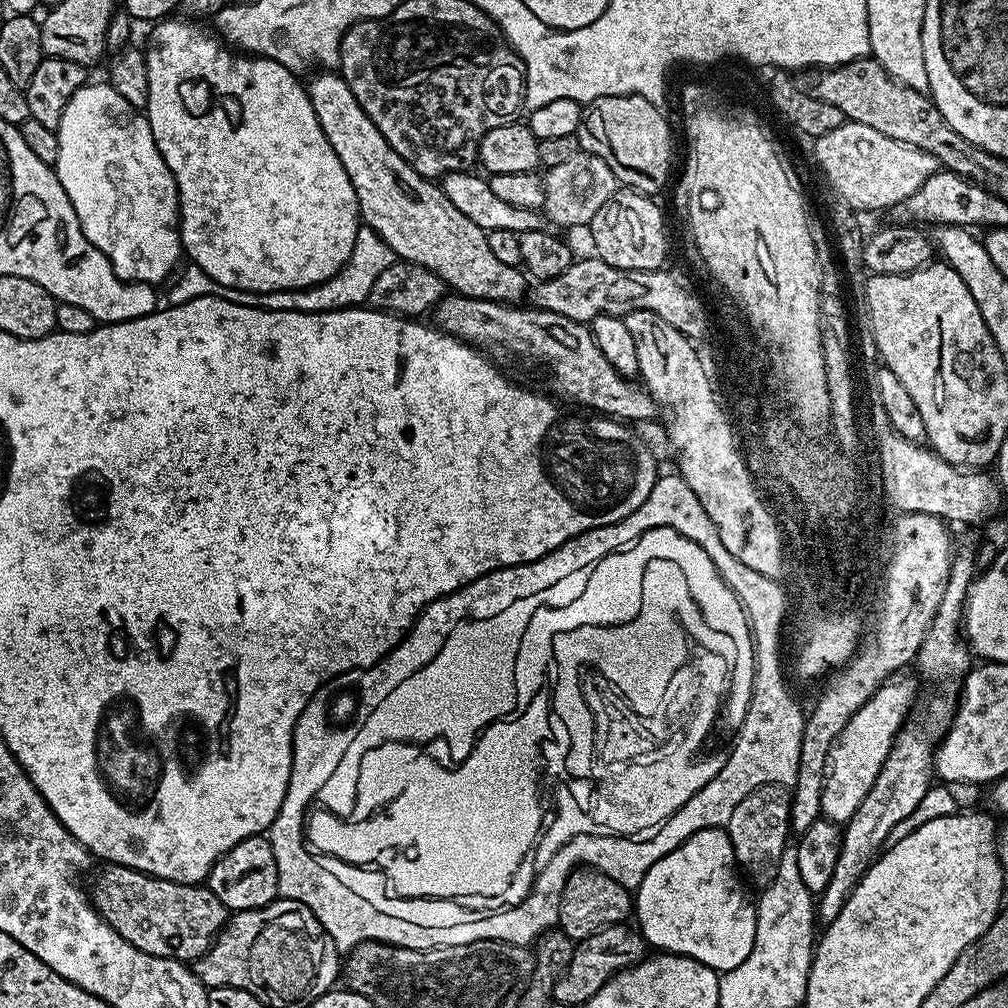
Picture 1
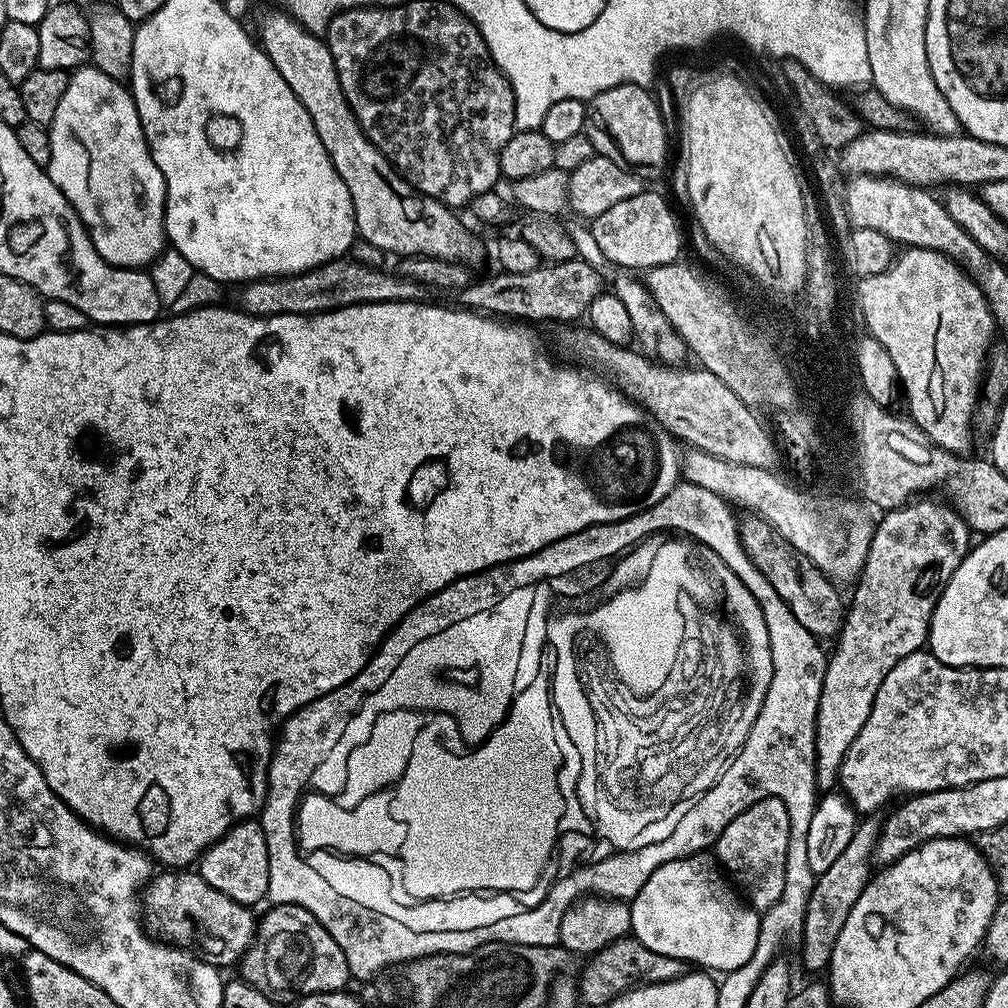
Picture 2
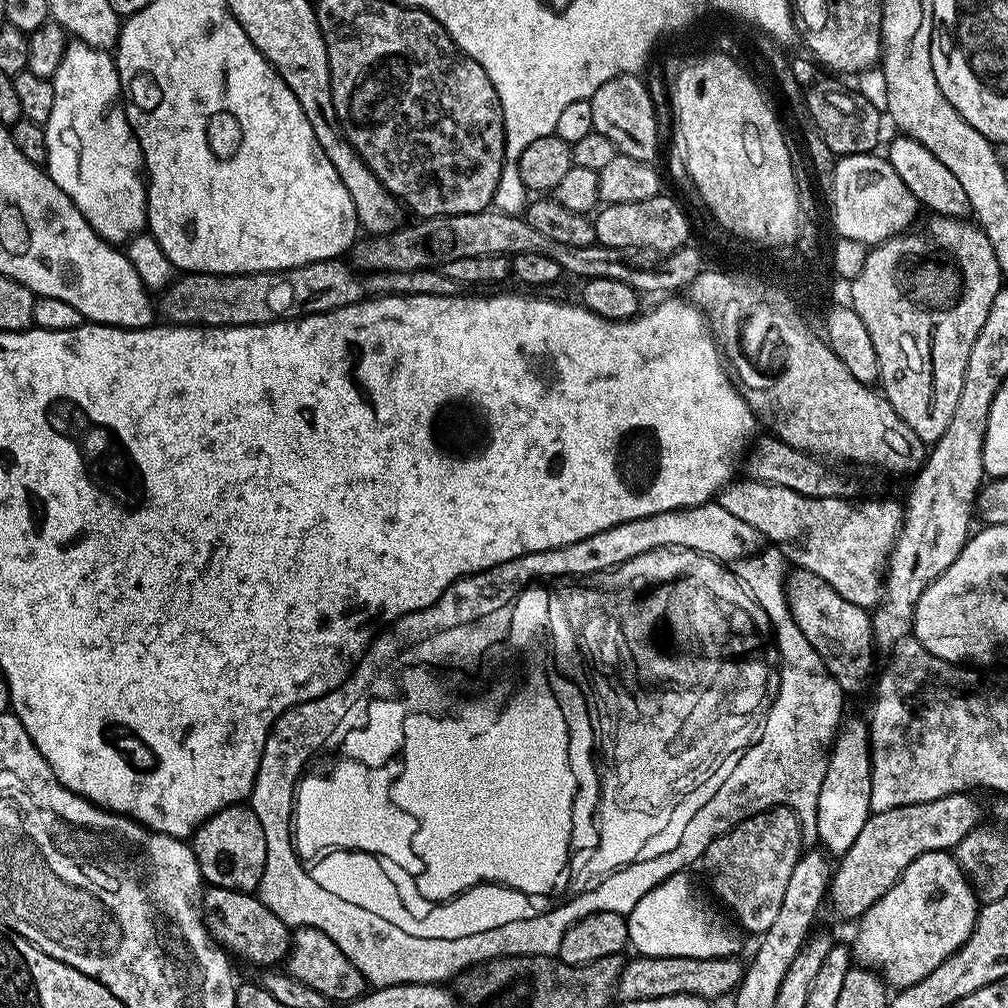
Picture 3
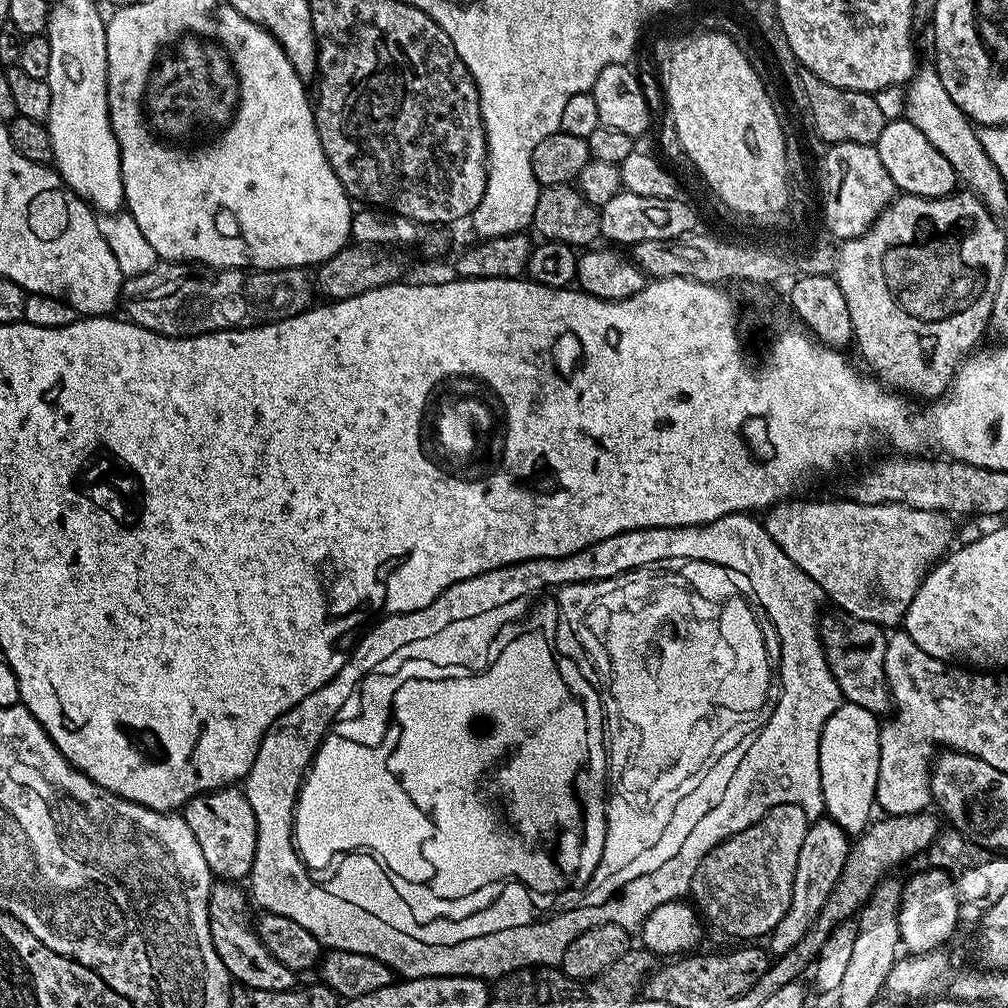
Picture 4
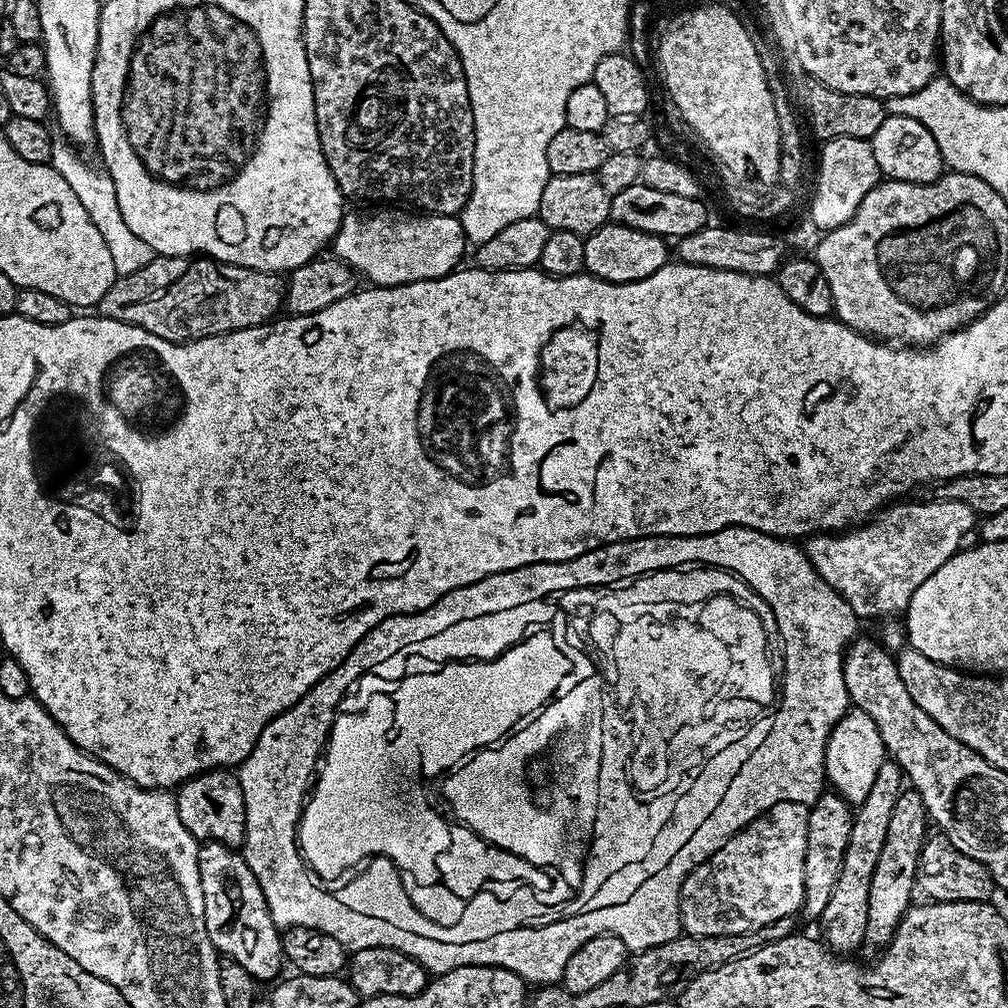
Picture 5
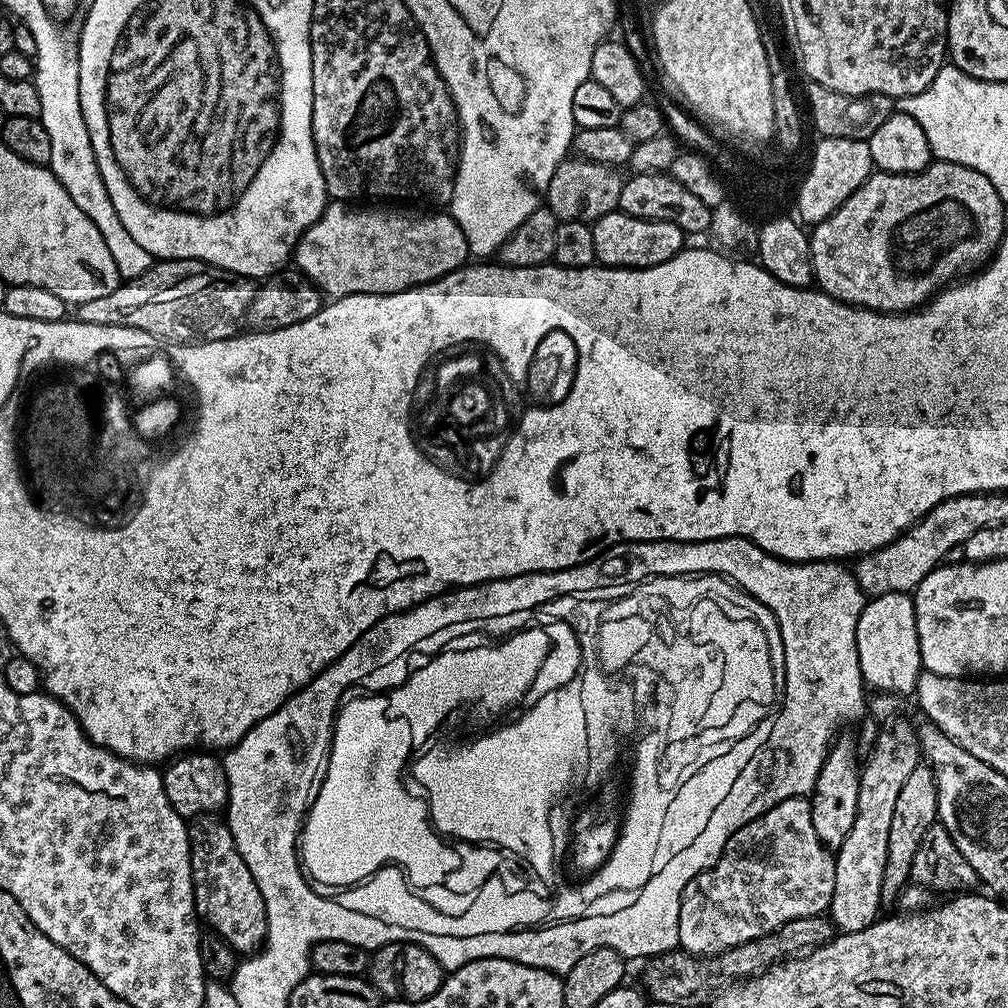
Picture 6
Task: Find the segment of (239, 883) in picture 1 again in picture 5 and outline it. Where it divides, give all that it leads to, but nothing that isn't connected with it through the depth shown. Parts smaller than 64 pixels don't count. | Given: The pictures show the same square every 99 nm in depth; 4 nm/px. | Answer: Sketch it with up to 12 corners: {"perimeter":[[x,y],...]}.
{"perimeter":[[235,771],[179,785],[182,826],[198,842],[243,845],[244,795]]}

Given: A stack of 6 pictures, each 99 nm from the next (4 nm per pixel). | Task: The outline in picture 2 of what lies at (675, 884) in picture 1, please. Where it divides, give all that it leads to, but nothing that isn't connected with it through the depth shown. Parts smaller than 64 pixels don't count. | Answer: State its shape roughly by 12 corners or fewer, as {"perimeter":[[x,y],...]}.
{"perimeter":[[708,850],[632,897],[642,946],[713,973],[758,945],[761,913]]}

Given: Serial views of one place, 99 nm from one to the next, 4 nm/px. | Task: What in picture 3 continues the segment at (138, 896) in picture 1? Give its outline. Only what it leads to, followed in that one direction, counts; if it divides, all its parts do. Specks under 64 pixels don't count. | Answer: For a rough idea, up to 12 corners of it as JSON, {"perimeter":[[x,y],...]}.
{"perimeter":[[209,887],[202,915],[237,961],[276,966],[289,925],[259,895]]}

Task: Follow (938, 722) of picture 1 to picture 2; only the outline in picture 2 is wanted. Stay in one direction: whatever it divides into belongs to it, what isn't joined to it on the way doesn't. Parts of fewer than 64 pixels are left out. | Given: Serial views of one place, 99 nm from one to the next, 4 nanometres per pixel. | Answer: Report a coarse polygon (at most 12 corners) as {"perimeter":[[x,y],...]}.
{"perimeter":[[861,819],[806,904],[798,941],[827,969],[838,930],[873,875],[881,823]]}

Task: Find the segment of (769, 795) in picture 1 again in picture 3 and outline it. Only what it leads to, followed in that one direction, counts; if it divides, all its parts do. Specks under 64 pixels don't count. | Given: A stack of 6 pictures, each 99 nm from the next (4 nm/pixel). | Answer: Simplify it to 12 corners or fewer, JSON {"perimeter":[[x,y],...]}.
{"perimeter":[[791,808],[714,838],[711,895],[745,933],[770,930],[801,851]]}

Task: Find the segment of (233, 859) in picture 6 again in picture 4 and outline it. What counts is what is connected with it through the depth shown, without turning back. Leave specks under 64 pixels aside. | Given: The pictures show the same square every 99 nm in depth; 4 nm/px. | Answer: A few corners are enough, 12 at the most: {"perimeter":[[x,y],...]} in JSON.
{"perimeter":[[213,883],[210,938],[229,977],[291,992],[292,972],[248,924],[239,883]]}

